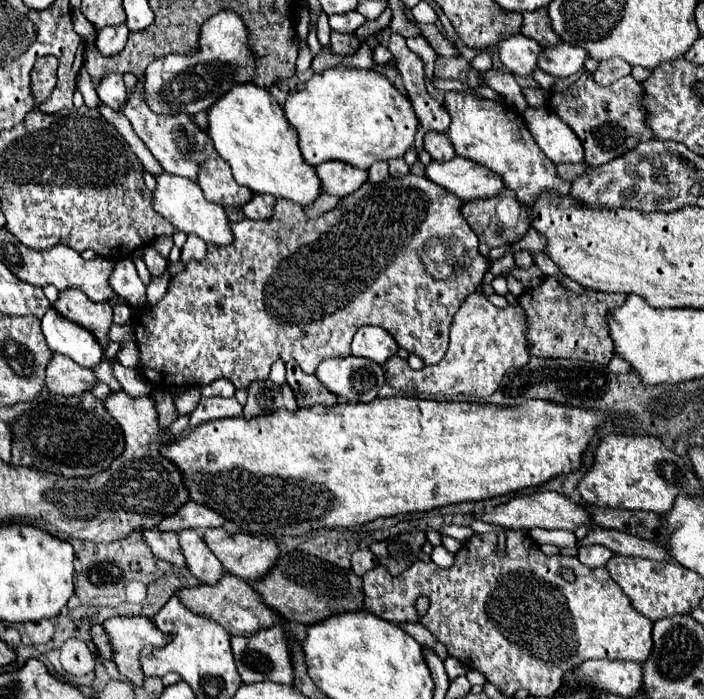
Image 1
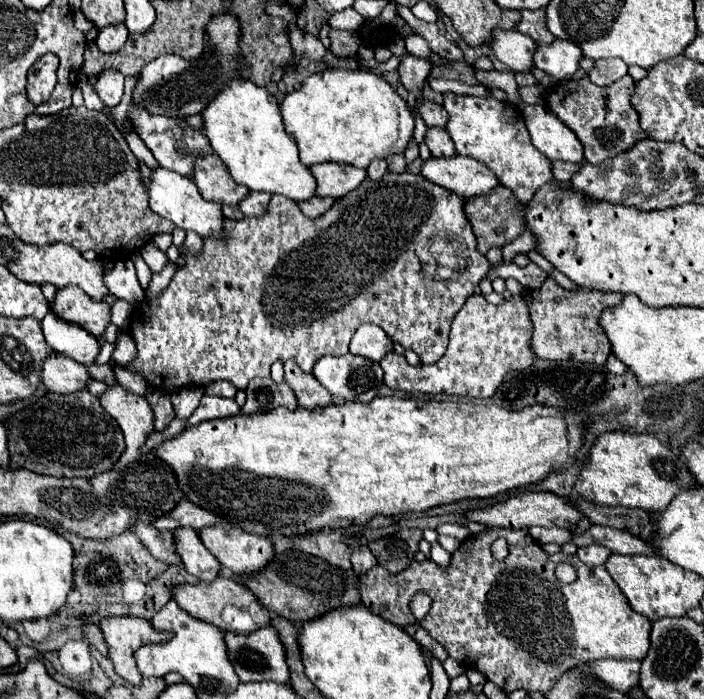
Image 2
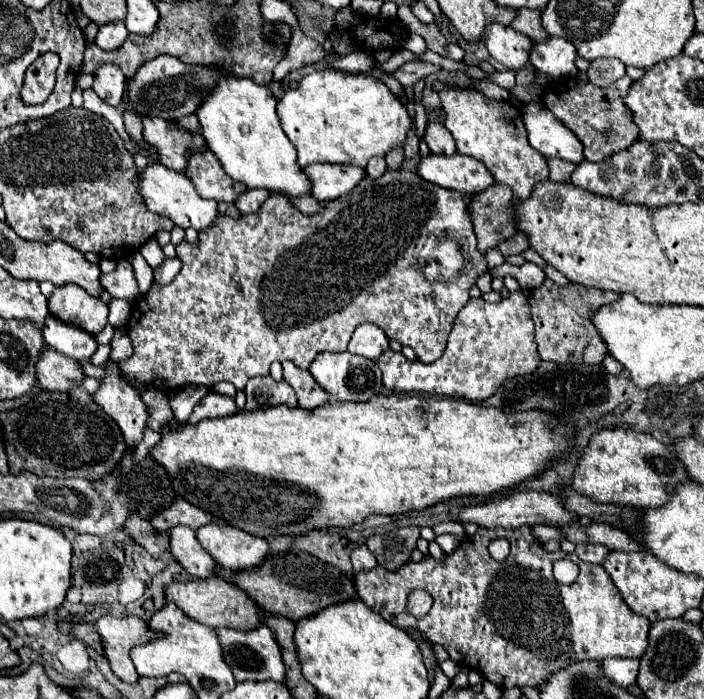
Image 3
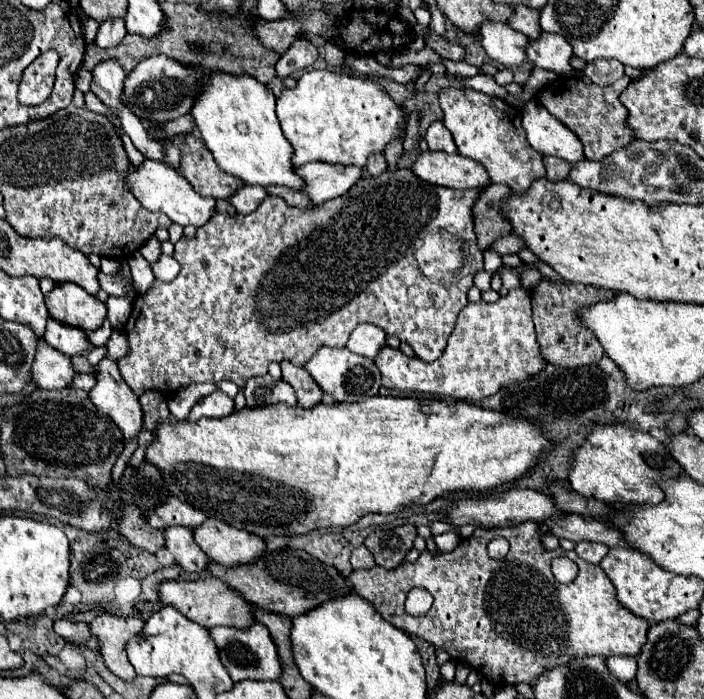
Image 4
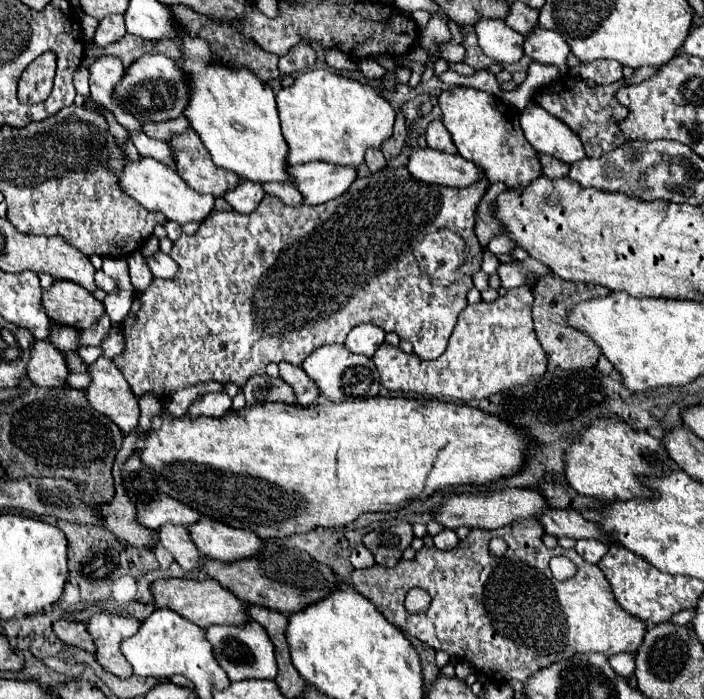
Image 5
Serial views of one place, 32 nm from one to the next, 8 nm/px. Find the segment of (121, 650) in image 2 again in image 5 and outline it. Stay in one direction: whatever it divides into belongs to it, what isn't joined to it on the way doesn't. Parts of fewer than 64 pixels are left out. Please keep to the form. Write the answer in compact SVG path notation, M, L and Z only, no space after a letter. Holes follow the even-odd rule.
M98 612L86 624L90 636L96 642L96 658L104 670L116 674L118 678L130 678L132 666L124 660L120 644L140 630L140 620L132 616L120 616L112 612Z

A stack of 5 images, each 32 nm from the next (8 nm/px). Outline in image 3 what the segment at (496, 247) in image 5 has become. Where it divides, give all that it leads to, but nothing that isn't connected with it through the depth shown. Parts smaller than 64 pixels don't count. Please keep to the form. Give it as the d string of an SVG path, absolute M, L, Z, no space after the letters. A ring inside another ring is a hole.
M518 232L512 240L506 240L498 246L498 250L502 252L502 256L514 256L514 254L522 254L524 250L530 248L530 240L528 240L528 234L524 232Z

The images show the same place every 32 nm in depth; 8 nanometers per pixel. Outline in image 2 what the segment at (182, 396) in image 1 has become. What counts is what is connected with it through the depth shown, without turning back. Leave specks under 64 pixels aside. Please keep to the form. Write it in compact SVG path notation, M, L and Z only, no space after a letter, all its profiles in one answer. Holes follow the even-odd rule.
M188 386L188 388L182 388L182 390L174 392L172 394L172 406L176 410L176 416L178 418L188 418L194 412L194 408L198 406L202 396L204 396L202 386Z

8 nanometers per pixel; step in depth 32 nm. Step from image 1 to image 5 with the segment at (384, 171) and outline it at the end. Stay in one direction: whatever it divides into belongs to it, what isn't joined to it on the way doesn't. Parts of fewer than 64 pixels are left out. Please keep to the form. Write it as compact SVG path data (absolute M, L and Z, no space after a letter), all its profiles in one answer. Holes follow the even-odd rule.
M368 150L368 152L366 152L366 166L368 166L370 174L380 172L380 170L386 166L384 154L382 154L382 152L376 152L376 150Z

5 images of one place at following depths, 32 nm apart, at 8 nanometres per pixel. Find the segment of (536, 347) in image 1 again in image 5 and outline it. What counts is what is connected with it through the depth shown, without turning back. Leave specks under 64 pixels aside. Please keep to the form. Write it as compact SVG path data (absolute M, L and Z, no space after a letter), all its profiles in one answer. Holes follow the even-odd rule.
M542 276L534 284L534 306L532 306L532 316L534 316L534 328L538 342L542 344L548 364L554 364L564 370L578 370L578 368L590 368L598 362L602 356L600 346L590 336L584 336L584 332L574 330L568 324L568 308L574 308L578 302L594 300L594 298L604 298L610 294L608 288L594 286L594 284L580 284L580 282L566 282L558 276Z

